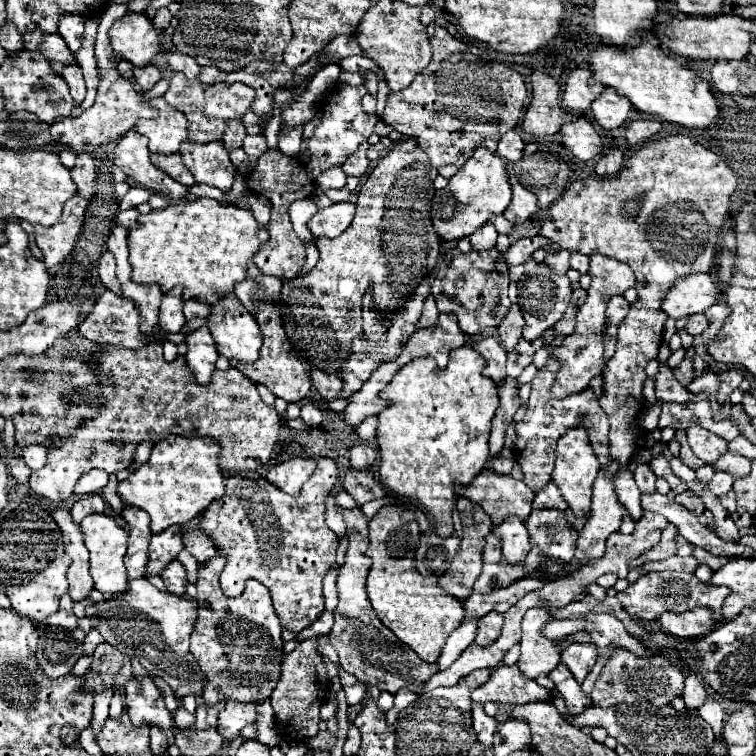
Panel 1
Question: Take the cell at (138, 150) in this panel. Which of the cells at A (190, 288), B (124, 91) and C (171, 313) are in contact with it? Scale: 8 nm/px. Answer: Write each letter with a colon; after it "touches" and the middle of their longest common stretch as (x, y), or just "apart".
A: touches (183, 200)
B: touches (125, 134)
C: apart

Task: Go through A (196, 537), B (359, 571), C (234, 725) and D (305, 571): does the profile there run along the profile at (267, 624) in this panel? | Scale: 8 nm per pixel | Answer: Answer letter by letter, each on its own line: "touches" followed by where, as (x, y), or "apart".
A: touches (209, 560)
B: apart
C: touches (241, 701)
D: touches (219, 579)

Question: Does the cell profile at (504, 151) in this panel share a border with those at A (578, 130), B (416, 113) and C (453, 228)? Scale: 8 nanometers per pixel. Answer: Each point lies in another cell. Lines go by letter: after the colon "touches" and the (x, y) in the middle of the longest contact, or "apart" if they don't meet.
A: apart
B: touches (497, 144)
C: touches (502, 158)

